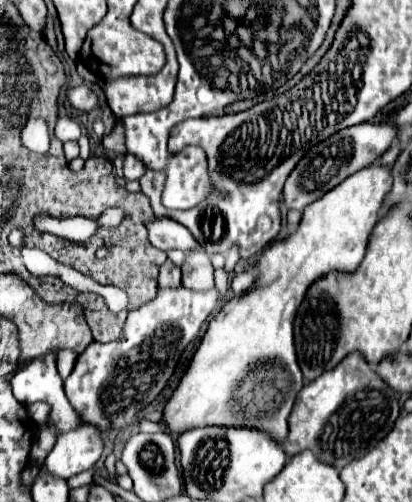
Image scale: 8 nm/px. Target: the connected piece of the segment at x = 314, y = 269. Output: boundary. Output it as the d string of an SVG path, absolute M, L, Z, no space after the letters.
M369 165L369 169L361 169L361 173L355 173L353 177L349 177L349 181L343 181L341 185L337 185L337 189L331 189L329 193L325 193L325 197L309 205L295 233L275 241L271 247L263 251L263 255L257 259L259 273L255 285L247 293L235 295L231 301L227 301L221 307L217 315L211 317L209 327L189 363L189 369L185 371L177 389L165 403L161 423L171 433L185 433L189 429L211 427L211 425L247 427L247 429L259 429L267 433L279 445L285 441L287 417L293 409L297 393L303 389L303 375L297 365L295 345L293 345L295 313L305 297L305 291L317 279L333 271L339 273L357 271L367 249L367 239L379 221L381 207L385 195L391 189L391 183L393 177L389 177L389 167Z

